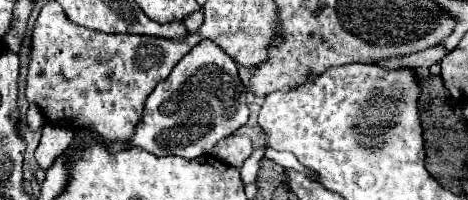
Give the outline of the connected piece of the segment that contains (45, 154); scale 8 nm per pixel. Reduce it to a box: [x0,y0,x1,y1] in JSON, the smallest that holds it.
[35,125,73,169]

